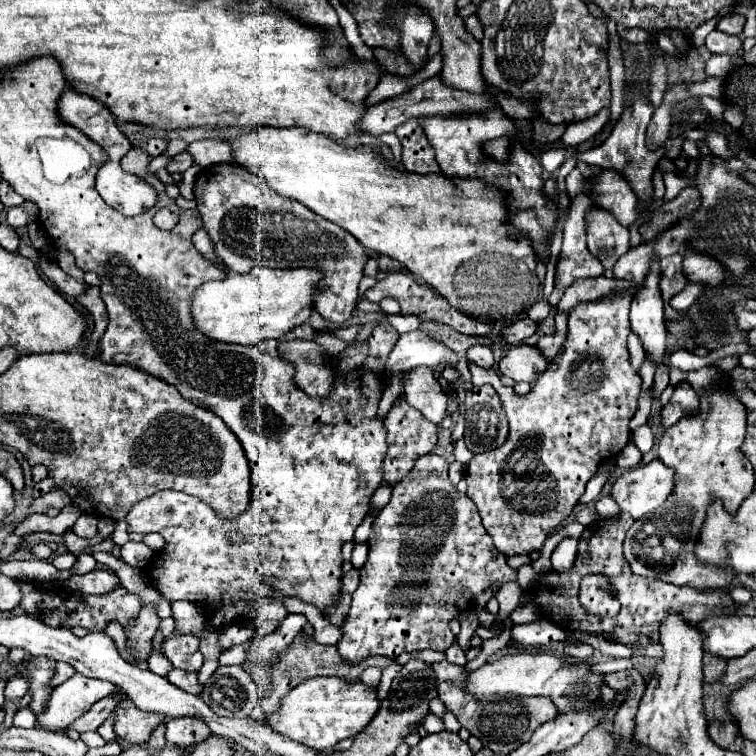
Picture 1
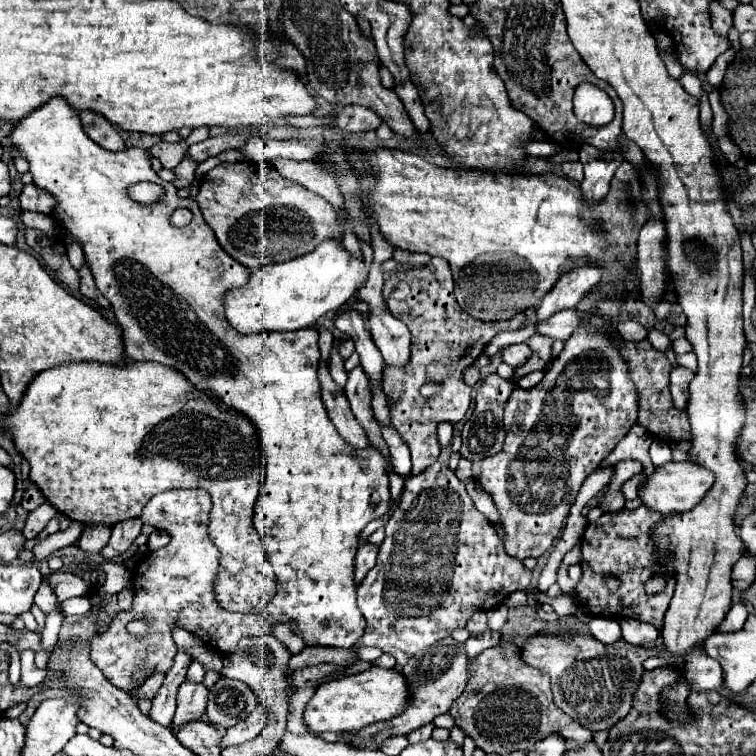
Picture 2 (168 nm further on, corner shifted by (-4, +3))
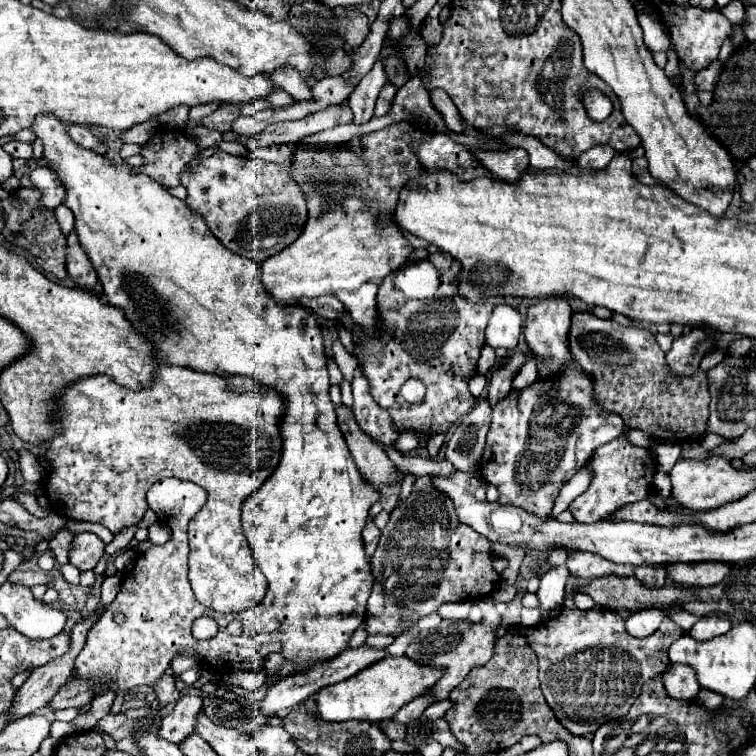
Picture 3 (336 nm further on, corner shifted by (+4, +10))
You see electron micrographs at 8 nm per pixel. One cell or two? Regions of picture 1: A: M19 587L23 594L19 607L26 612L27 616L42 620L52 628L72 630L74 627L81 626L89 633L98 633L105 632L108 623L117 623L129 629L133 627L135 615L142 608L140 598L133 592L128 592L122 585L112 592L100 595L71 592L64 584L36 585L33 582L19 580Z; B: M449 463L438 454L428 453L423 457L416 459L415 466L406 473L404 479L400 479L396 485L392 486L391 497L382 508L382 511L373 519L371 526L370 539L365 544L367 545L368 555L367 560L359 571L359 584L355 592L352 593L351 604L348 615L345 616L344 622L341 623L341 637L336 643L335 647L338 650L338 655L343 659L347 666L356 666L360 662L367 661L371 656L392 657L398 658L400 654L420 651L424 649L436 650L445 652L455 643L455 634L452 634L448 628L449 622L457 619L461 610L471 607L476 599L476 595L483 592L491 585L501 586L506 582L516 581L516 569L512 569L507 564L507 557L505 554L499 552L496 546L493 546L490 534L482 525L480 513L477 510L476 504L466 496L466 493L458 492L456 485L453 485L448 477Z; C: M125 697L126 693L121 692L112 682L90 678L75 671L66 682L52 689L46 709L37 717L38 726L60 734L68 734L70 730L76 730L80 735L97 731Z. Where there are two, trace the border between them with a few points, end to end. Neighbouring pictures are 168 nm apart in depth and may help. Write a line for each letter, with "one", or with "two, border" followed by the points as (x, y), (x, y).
A: one
B: one
C: two, border (119, 700), (113, 696), (98, 699), (70, 724), (55, 731)

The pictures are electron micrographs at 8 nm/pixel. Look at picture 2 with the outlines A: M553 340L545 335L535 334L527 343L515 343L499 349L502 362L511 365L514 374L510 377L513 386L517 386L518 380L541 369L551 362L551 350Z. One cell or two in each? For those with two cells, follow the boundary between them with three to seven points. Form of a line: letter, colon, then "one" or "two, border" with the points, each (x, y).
A: two, border (527, 343), (531, 354), (525, 362), (515, 368)

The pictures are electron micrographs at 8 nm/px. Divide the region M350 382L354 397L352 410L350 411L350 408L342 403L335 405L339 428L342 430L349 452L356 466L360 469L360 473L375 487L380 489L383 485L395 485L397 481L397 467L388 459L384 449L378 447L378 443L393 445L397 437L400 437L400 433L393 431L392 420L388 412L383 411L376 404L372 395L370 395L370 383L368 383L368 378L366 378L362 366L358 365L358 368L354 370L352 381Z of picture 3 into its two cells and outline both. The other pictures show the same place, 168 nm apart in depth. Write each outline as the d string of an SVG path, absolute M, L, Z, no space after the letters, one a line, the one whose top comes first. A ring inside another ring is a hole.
M358 365L354 370L350 382L354 397L351 411L360 429L378 443L393 445L397 437L400 437L400 433L393 431L388 412L383 411L370 395L370 383L362 366Z
M340 403L335 405L335 411L349 452L364 478L378 489L383 485L395 485L397 467L388 459L384 449L360 429L348 406Z

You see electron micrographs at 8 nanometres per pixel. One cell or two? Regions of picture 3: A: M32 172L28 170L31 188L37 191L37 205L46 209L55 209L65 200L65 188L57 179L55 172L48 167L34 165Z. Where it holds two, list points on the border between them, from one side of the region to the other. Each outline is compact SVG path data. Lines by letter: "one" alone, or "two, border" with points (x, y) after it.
A: one

